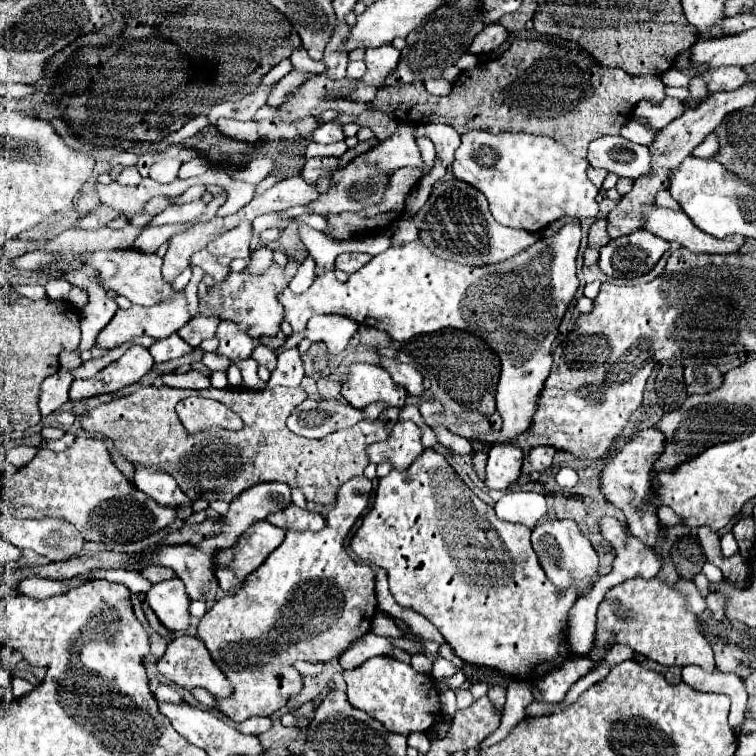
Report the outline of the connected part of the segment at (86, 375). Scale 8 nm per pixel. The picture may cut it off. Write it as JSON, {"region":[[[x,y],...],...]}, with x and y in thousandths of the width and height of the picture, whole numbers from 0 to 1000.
{"region":[[[161,456],[161,462],[151,462],[151,464],[143,464],[138,472],[130,472],[130,475],[119,475],[119,478],[114,478],[114,480],[108,480],[103,488],[98,488],[95,491],[95,496],[98,496],[98,501],[119,501],[119,499],[124,499],[132,488],[138,488],[138,485],[143,485],[151,475],[159,475],[164,467],[167,467],[167,462],[169,462],[172,456]]]}

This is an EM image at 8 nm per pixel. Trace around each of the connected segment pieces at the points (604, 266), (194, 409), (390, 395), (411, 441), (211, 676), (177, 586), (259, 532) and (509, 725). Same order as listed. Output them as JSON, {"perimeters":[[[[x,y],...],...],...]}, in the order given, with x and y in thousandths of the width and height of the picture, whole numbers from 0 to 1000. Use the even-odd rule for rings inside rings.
{"perimeters":[[[[844,303],[833,311],[823,311],[794,329],[794,356],[812,369],[847,366],[873,345],[886,329],[886,321],[862,311],[854,303]]],[[[246,525],[233,536],[233,546],[249,573],[262,573],[278,565],[294,567],[320,567],[320,554],[304,544],[299,536],[270,528],[270,525]]],[[[466,483],[452,522],[471,541],[495,530],[505,530],[511,538],[534,538],[537,528],[537,517],[519,504],[516,493],[495,483]]],[[[526,557],[511,583],[495,586],[484,594],[487,610],[495,615],[516,612],[519,620],[534,623],[561,597],[556,583],[556,565],[545,557]]],[[[241,840],[235,845],[228,845],[217,869],[209,874],[209,888],[222,898],[228,901],[230,906],[241,909],[241,911],[257,911],[257,909],[267,909],[272,911],[275,917],[280,917],[283,922],[304,922],[310,917],[310,909],[307,903],[299,898],[299,893],[288,885],[288,880],[280,874],[278,864],[272,861],[272,853],[257,843],[257,840]]],[[[235,763],[206,771],[193,795],[222,835],[246,835],[251,829],[251,790]]],[[[341,689],[341,692],[331,694],[325,700],[325,705],[317,710],[317,716],[310,724],[288,729],[288,737],[286,737],[286,763],[288,763],[291,779],[294,782],[304,782],[304,779],[317,776],[320,769],[325,766],[325,761],[331,761],[339,750],[344,750],[349,745],[349,739],[365,724],[370,724],[373,716],[376,716],[376,700],[365,700],[354,689]]],[[[680,901],[675,909],[672,909],[672,925],[669,925],[669,935],[667,935],[667,946],[664,946],[664,956],[661,962],[648,972],[643,975],[638,983],[635,983],[635,991],[643,991],[659,980],[664,980],[685,954],[690,954],[696,948],[693,938],[704,930],[704,914],[701,914],[701,903],[698,901]]]]}

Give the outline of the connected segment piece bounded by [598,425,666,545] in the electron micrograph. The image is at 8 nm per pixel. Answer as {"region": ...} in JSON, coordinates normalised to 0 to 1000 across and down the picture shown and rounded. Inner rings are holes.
{"region":[[[852,565],[841,573],[833,575],[833,583],[820,591],[820,597],[807,607],[807,612],[799,618],[794,626],[794,649],[796,655],[815,668],[831,687],[833,705],[844,705],[844,713],[849,713],[857,721],[868,721],[873,716],[873,692],[868,684],[868,671],[860,665],[860,626],[865,618],[865,610],[878,599],[878,586],[881,578],[873,573],[873,567],[865,565]]]}

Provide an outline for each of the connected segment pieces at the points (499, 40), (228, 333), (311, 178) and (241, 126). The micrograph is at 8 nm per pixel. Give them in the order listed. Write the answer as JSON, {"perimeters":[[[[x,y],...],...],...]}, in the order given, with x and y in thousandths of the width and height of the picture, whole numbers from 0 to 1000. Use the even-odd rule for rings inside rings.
{"perimeters":[[[[651,30],[651,33],[643,33],[640,41],[635,41],[635,44],[627,49],[627,54],[624,54],[624,60],[619,62],[619,67],[627,70],[627,73],[646,70],[646,67],[661,62],[669,52],[672,52],[669,36],[661,33],[661,30]]],[[[294,425],[286,435],[286,448],[288,448],[288,470],[302,472],[304,478],[310,475],[328,475],[336,462],[333,446],[325,446],[310,427]]],[[[415,208],[415,210],[407,210],[402,224],[399,224],[399,234],[407,239],[407,242],[418,242],[421,237],[426,237],[434,226],[439,226],[442,221],[447,218],[447,210],[444,208]]],[[[291,155],[286,160],[286,168],[294,179],[299,181],[307,181],[307,184],[315,184],[315,187],[328,187],[328,189],[336,189],[341,184],[341,168],[336,160],[315,160],[315,157],[296,157]]]]}

